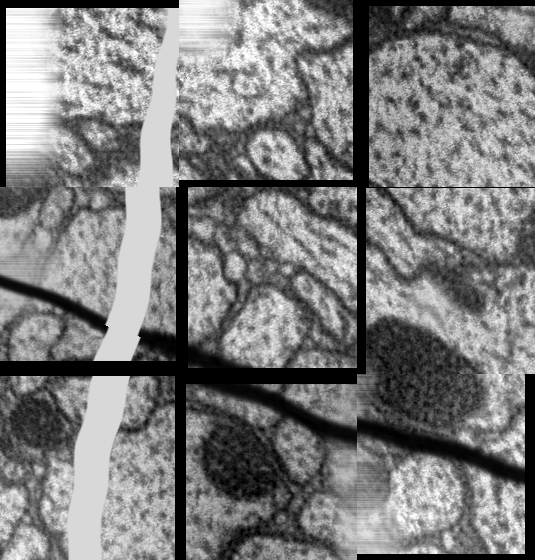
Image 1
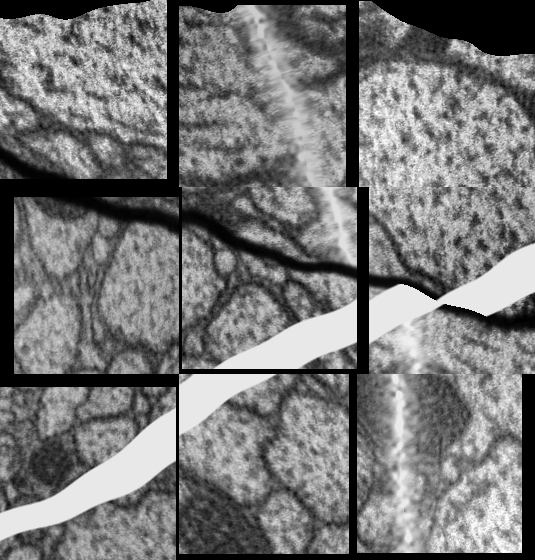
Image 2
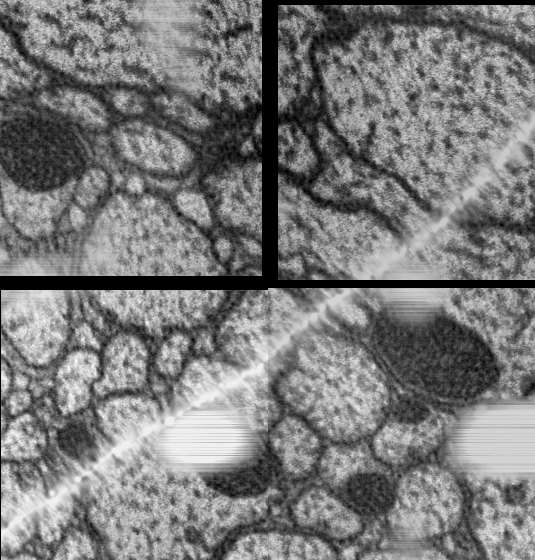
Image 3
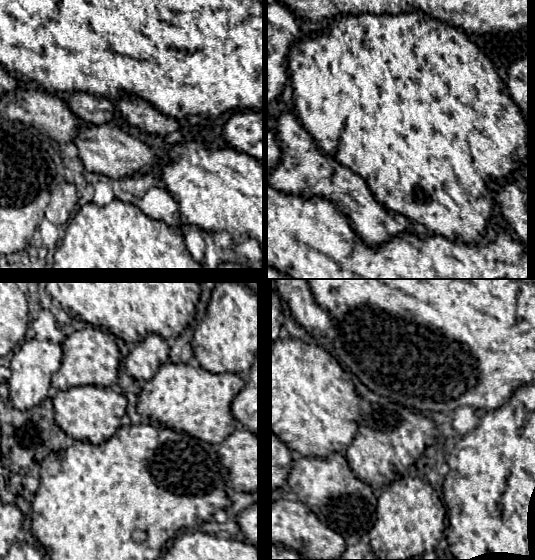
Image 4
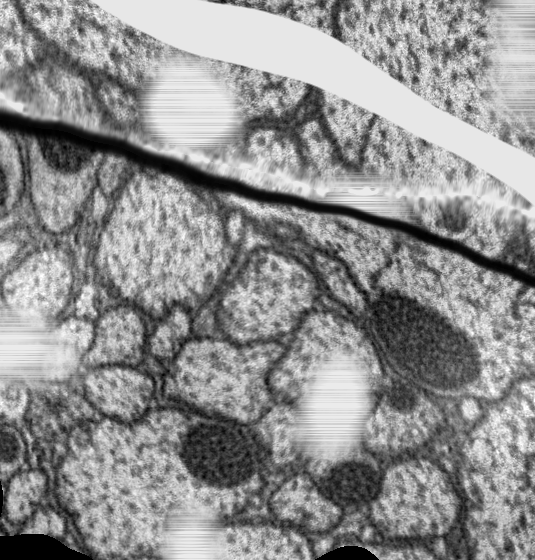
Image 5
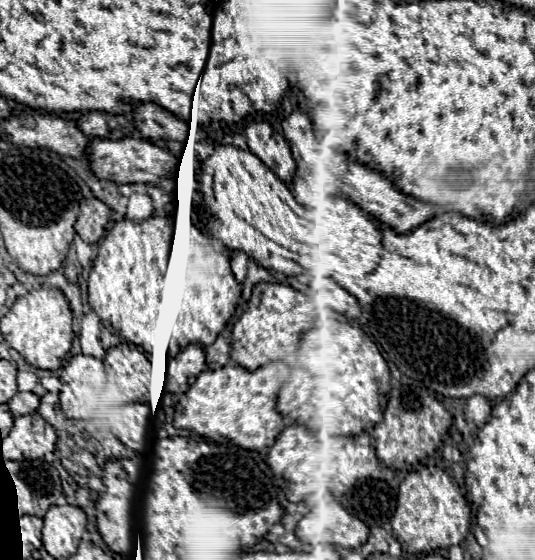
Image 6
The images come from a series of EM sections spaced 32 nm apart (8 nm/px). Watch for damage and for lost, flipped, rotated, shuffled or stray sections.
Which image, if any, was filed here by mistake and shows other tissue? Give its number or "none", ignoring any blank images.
none

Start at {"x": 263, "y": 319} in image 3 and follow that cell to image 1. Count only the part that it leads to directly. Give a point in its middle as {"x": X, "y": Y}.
{"x": 258, "y": 342}

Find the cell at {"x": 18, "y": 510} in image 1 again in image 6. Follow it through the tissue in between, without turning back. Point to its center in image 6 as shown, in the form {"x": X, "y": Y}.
{"x": 63, "y": 525}

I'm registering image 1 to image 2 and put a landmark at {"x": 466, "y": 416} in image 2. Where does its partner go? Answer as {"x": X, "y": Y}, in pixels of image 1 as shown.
{"x": 474, "y": 390}

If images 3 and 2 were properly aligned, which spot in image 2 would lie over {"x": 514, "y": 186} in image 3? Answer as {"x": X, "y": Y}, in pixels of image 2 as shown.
{"x": 481, "y": 259}

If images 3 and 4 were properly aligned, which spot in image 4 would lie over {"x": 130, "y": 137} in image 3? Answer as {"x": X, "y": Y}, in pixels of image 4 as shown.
{"x": 99, "y": 146}

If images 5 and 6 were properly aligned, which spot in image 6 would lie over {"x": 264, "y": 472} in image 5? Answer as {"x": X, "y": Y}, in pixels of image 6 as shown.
{"x": 286, "y": 501}

